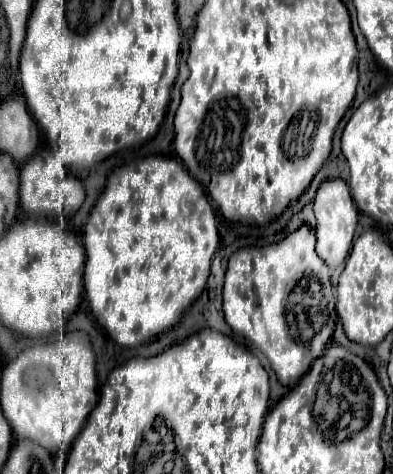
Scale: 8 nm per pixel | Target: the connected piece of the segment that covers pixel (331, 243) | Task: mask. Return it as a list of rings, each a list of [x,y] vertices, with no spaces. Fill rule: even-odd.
[[[343,179],[323,181],[315,193],[313,203],[315,203],[315,219],[317,219],[317,227],[315,227],[317,255],[333,269],[339,263],[343,263],[343,259],[347,257],[347,253],[351,249],[351,241],[355,235],[359,213],[357,213],[357,207],[353,203],[353,197],[349,193],[349,185]]]

